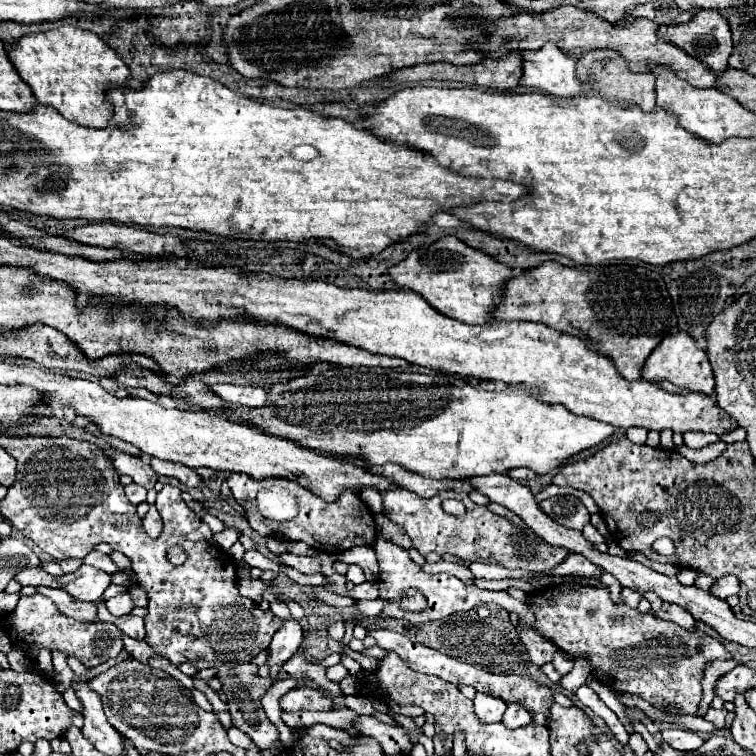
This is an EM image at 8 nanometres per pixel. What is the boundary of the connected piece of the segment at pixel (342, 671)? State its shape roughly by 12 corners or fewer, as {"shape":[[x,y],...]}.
{"shape":[[341,663],[325,669],[329,681],[339,683],[347,677]]}

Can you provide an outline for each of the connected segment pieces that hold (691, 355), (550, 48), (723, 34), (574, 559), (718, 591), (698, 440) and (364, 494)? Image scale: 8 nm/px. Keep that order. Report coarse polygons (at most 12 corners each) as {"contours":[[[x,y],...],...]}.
{"contours":[[[687,333],[651,351],[643,379],[711,395],[707,353]],[[555,43],[523,51],[523,87],[555,97],[591,91],[577,57]],[[697,11],[659,37],[699,57],[715,73],[733,51],[727,19]],[[569,553],[549,575],[601,577],[601,569],[583,555]],[[731,575],[717,579],[711,593],[725,601],[739,593],[739,581]],[[683,433],[689,449],[701,449],[719,437],[715,433]],[[369,487],[360,492],[360,499],[373,513],[384,514],[380,493]]]}

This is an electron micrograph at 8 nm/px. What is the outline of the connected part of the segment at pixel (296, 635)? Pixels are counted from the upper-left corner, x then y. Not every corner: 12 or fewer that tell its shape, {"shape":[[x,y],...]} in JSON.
{"shape":[[295,621],[275,633],[269,645],[267,665],[277,679],[283,663],[303,641]]}

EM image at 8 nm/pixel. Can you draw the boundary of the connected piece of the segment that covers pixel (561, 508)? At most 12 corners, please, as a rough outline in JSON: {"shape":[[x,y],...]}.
{"shape":[[573,495],[545,499],[543,513],[581,531],[589,511]]}

